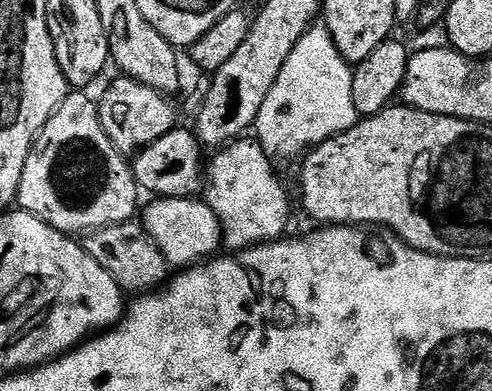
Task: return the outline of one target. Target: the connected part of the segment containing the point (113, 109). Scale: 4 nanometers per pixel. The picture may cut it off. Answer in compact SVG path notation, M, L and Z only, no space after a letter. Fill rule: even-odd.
M124 75L109 85L109 90L99 97L97 110L103 123L103 131L107 131L107 139L122 155L136 155L146 149L155 139L163 139L171 130L178 128L177 109L164 93L155 91L143 83Z

